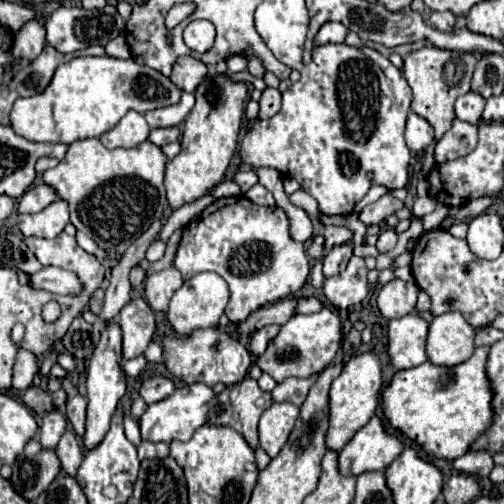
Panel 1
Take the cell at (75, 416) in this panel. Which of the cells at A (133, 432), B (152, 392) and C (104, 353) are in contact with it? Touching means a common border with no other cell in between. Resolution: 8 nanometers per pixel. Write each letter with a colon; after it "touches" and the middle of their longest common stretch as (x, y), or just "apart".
A: apart
B: apart
C: touches (85, 416)

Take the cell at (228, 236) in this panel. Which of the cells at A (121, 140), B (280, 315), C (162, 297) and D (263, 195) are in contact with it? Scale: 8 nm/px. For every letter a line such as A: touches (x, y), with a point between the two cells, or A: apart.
A: apart
B: touches (266, 305)
C: touches (179, 271)
D: touches (257, 203)

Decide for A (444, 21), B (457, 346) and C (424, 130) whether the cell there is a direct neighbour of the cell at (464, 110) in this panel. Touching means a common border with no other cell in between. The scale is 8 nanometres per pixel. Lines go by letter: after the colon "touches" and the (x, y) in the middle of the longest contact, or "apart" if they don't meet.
A: apart
B: apart
C: apart

